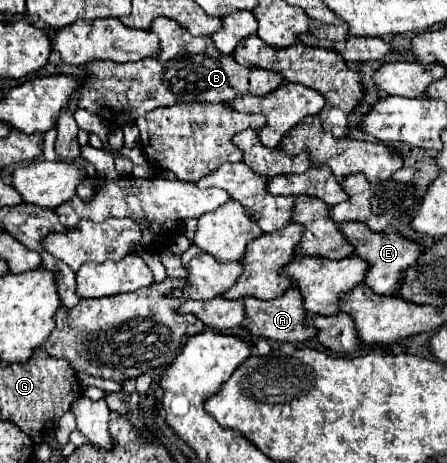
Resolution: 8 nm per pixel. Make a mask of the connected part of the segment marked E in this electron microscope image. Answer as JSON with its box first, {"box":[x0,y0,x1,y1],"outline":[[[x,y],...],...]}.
{"box":[340,221,422,295],"outline":[[[358,221],[342,223],[340,229],[344,237],[354,245],[354,253],[368,261],[370,265],[364,283],[380,295],[396,295],[398,283],[402,283],[402,271],[406,271],[406,267],[414,267],[418,255],[422,253],[422,247],[416,241],[402,237],[400,233],[374,233],[364,223]]]}

